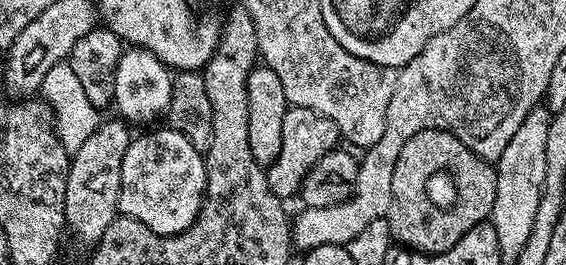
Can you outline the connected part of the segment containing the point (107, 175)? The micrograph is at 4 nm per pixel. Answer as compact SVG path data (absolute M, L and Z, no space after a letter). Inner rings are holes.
M120 118L106 119L83 142L77 152L72 153L67 174L67 194L65 195L65 222L70 233L73 232L88 246L95 246L103 238L107 226L119 214L119 190L123 154L131 139L131 128Z

